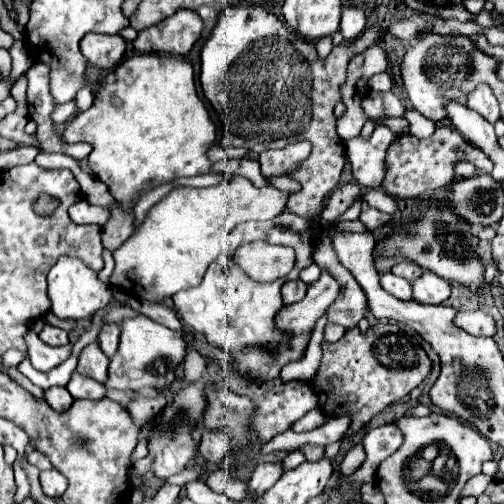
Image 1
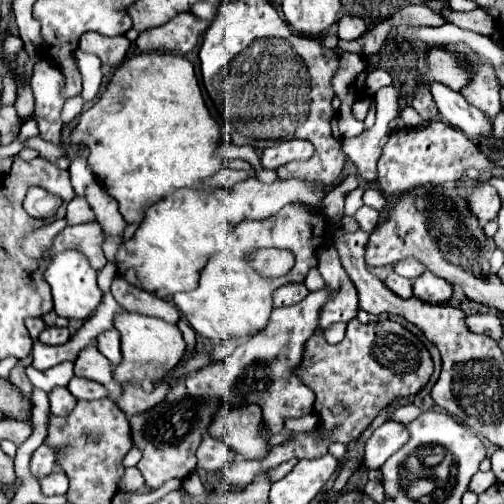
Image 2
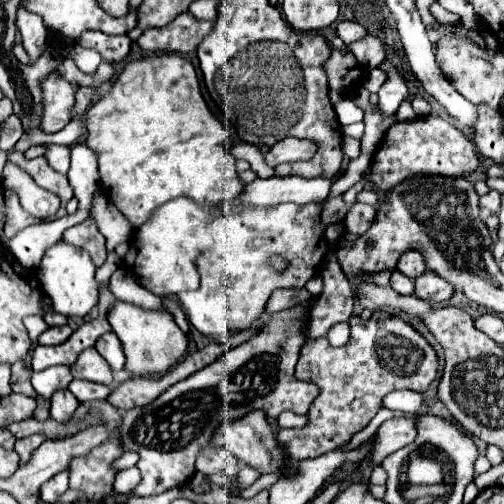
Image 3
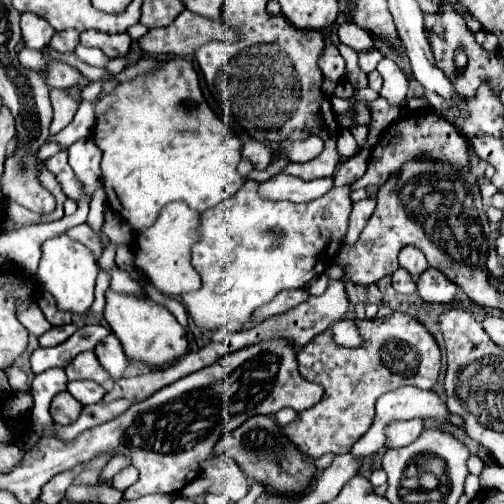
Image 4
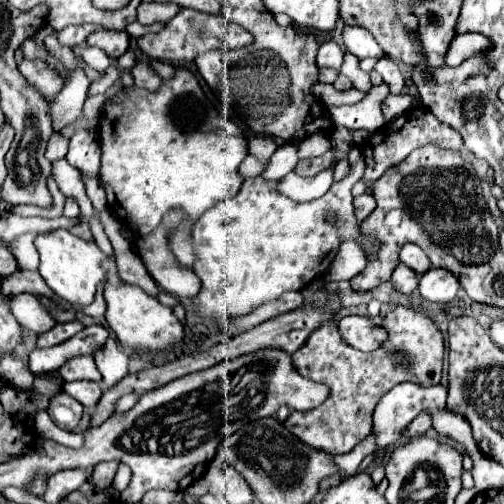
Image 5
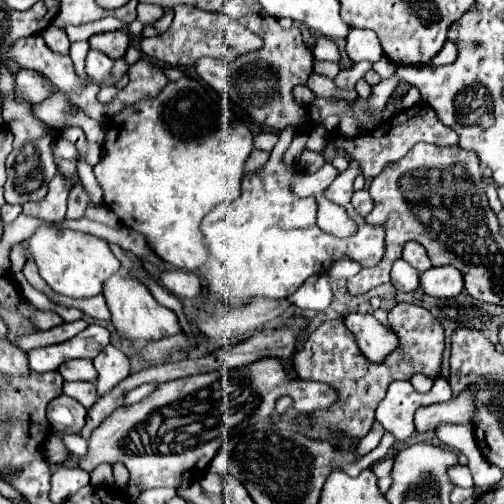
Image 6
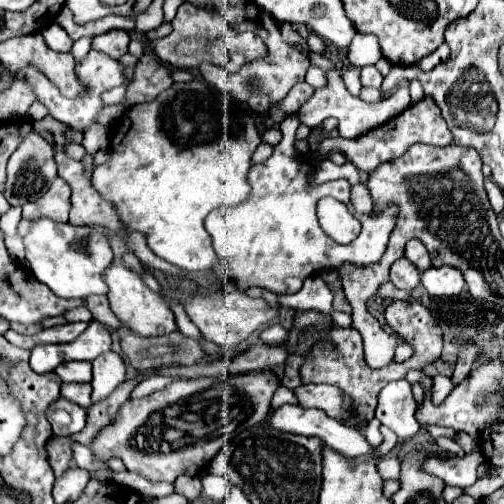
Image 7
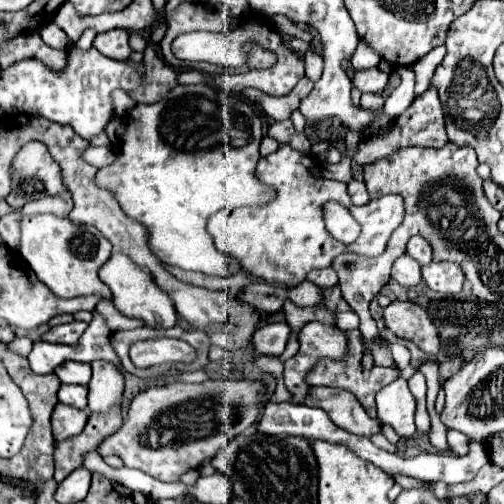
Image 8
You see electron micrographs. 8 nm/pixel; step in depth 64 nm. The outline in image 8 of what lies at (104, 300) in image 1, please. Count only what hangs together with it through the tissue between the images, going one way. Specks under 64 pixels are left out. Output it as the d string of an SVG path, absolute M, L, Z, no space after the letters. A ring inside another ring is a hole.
M52 214L40 216L22 216L22 246L20 254L38 276L56 296L76 298L86 294L100 294L112 301L108 286L98 278L100 266L110 258L112 244L92 226L72 224L68 218L58 218Z

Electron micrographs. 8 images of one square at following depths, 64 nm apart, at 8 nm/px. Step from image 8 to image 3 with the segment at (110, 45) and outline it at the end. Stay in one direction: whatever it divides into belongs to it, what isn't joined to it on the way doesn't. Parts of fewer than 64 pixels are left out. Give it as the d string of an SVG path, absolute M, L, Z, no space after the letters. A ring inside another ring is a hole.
M84 32L82 38L78 38L78 44L100 52L100 56L110 64L122 62L126 58L126 54L130 52L128 36L108 36L102 32Z

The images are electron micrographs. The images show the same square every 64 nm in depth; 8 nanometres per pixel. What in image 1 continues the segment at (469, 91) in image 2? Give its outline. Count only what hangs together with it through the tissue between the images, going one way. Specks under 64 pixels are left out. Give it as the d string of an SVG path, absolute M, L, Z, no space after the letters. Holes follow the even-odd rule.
M480 84L470 96L468 96L468 106L476 112L480 112L480 116L484 116L488 122L496 122L500 120L500 108L498 108L498 100L492 96L492 90L486 84Z

